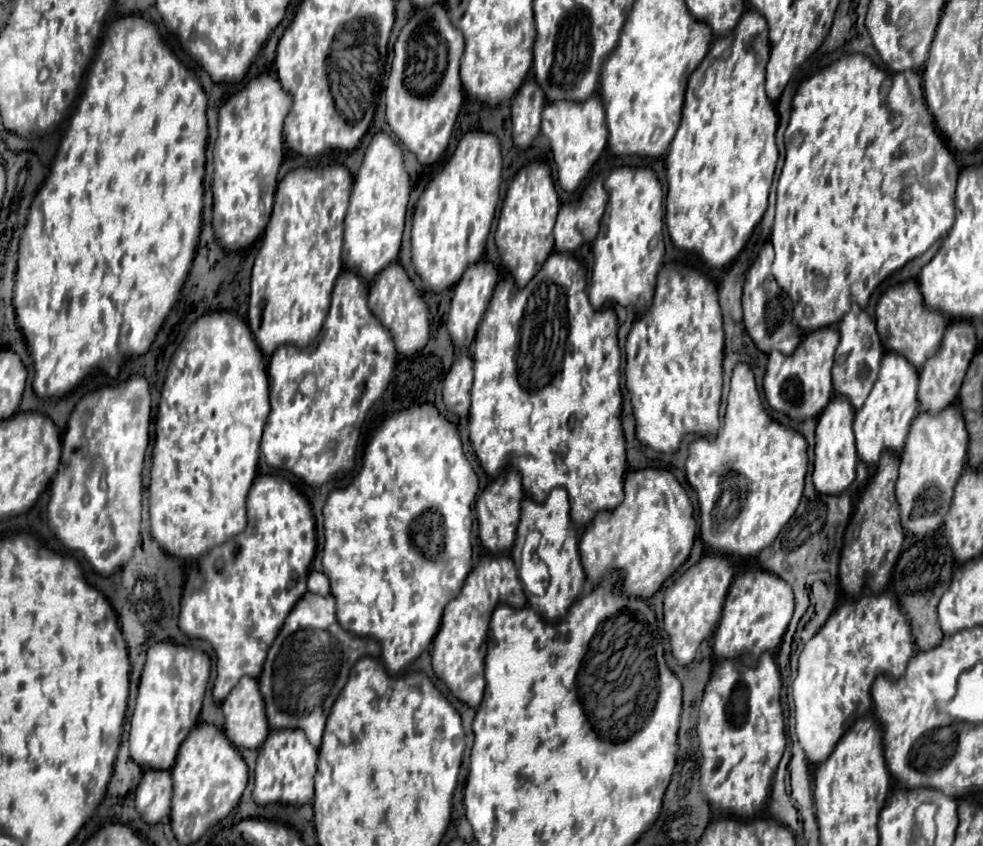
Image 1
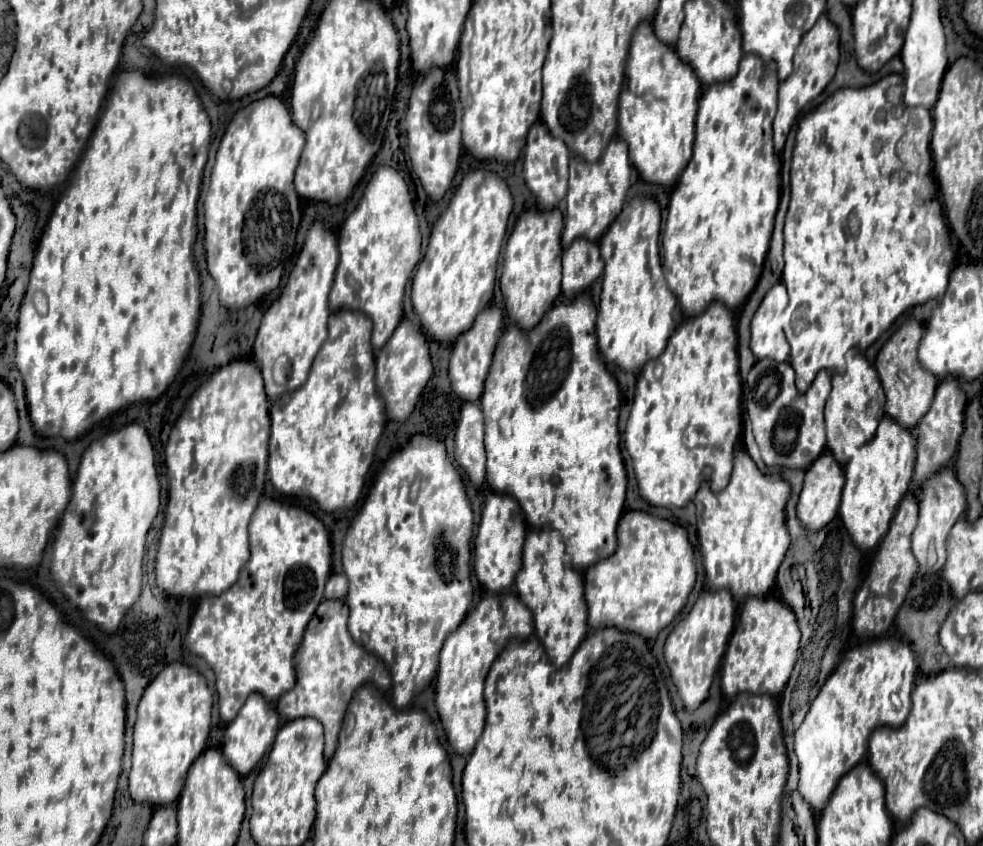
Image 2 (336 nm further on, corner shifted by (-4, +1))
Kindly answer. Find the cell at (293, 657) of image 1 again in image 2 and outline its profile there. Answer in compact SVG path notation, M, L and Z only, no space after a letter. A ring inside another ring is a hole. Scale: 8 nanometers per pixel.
M322 600L314 618L310 620L304 640L296 652L296 670L298 670L298 682L296 688L290 692L284 692L278 700L278 712L286 720L294 718L316 718L324 726L324 738L326 748L324 756L326 760L332 758L336 746L338 746L338 734L342 728L342 720L346 714L346 708L356 694L356 690L364 684L374 684L382 690L382 694L390 688L390 672L380 664L380 660L372 654L368 654L364 648L360 648L350 632L348 632L348 602L346 600Z

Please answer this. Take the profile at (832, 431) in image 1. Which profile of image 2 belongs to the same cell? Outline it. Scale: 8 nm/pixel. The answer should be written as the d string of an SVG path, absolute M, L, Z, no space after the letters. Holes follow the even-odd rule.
M824 452L820 460L808 468L804 486L796 504L800 524L810 532L820 532L838 514L838 504L844 488L844 470L836 468L836 460Z

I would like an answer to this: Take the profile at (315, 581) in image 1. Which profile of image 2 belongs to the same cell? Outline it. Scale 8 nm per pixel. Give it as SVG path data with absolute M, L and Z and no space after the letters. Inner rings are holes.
M332 574L326 582L326 598L346 598L348 578L344 574Z

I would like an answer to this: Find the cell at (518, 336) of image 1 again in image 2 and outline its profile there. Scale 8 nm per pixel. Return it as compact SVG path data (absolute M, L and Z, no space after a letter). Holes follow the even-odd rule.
M578 296L572 302L560 300L552 310L546 312L544 320L524 332L516 326L508 326L504 336L500 336L500 344L496 346L496 356L492 360L492 368L488 372L488 380L484 386L484 394L480 398L480 408L484 412L484 442L486 442L486 482L498 494L508 494L516 498L520 504L526 522L532 528L556 528L564 540L564 550L570 556L570 562L576 570L586 570L588 566L612 556L616 550L616 528L622 516L624 500L626 500L626 470L620 456L620 434L618 434L618 410L620 410L620 394L618 384L606 370L604 360L600 360L598 344L596 344L596 306L588 296Z

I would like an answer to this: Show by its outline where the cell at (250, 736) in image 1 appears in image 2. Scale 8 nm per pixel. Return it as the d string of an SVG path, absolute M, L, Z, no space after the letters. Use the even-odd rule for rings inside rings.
M250 694L246 704L240 708L238 716L228 724L226 732L224 732L224 740L222 740L222 754L226 758L226 762L244 778L248 776L256 764L264 758L268 746L272 744L274 736L276 736L276 728L280 726L278 714L270 708L270 704L260 696L260 694Z

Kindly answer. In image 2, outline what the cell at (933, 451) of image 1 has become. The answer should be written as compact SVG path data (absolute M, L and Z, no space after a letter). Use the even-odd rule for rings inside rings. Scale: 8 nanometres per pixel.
M948 466L946 470L940 470L932 480L928 480L928 488L920 492L920 514L918 514L918 526L912 538L912 552L918 560L920 574L936 574L946 564L946 538L952 530L952 526L958 522L958 518L966 510L966 494L962 484L956 478L956 470Z

